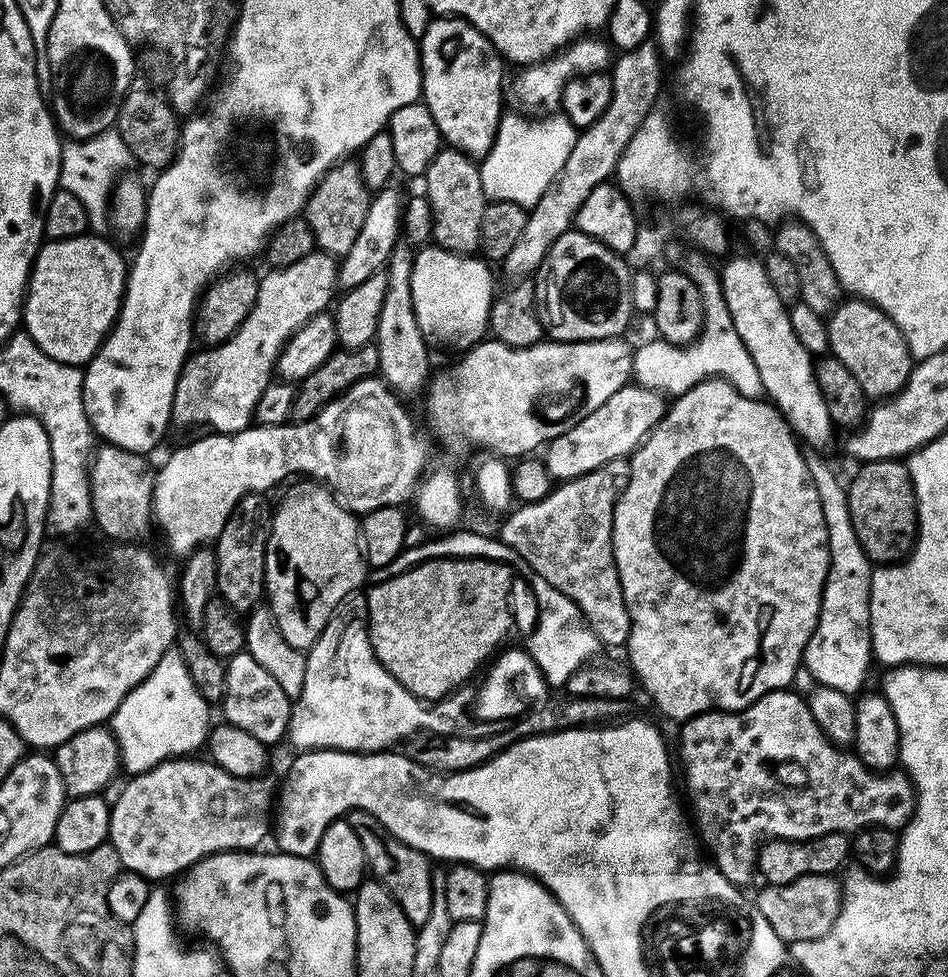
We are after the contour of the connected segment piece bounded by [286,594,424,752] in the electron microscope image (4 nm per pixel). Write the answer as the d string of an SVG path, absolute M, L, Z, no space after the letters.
M353 594L347 596L341 602L336 610L332 621L322 630L322 634L316 639L315 644L306 652L306 670L304 671L304 681L302 682L302 694L295 697L292 705L292 717L290 718L290 726L288 727L287 743L292 743L296 750L311 750L313 748L333 748L339 752L383 752L396 746L396 743L407 741L408 737L417 735L412 731L416 730L416 724L424 724L424 712L420 712L420 708L416 708L416 704L412 704L413 698L416 696L395 680L383 668L378 658L375 657L374 650L371 649L370 638L367 632L367 598L364 594Z

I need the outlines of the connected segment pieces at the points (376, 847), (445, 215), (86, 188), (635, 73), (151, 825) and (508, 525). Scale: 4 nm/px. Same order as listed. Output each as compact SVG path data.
M353 810L347 813L346 819L350 826L354 826L354 834L358 834L358 842L362 842L362 854L367 871L379 880L382 886L386 886L386 890L390 890L394 902L402 906L402 914L410 918L412 925L418 926L426 922L426 918L430 918L430 906L434 902L433 861L424 853L402 842L394 834L390 834L390 830L386 830L386 826L382 826L382 822L374 818L374 814Z
M441 147L440 152L425 170L422 183L423 195L428 197L434 214L432 240L435 247L451 252L472 254L479 249L482 234L482 214L486 197L477 161L457 148Z
M109 130L89 140L69 139L60 149L60 182L63 191L74 194L86 206L89 225L93 229L107 225L110 220L110 197L117 180L133 167L134 161L120 133Z
M649 42L629 52L620 52L617 57L610 68L614 94L610 94L606 114L577 135L574 150L570 150L570 158L566 158L566 166L562 166L556 181L529 211L526 226L518 242L514 242L514 250L504 256L502 267L511 278L528 278L539 269L550 246L554 246L554 242L558 242L558 238L573 227L578 210L582 202L586 202L590 190L613 179L626 146L630 146L630 138L634 138L642 122L657 107L660 82L664 78L664 72L660 69L662 57L659 48Z
M177 758L174 760L163 760L158 766L154 766L150 770L146 770L142 774L131 777L125 783L122 794L118 794L118 802L114 802L110 807L110 830L108 831L108 840L114 846L114 850L118 850L118 858L120 859L121 869L133 872L139 876L143 876L149 882L155 880L164 880L167 876L171 878L179 877L188 871L203 858L203 856L212 856L216 852L242 852L245 850L256 850L261 847L260 844L264 839L269 839L270 829L274 824L274 784L260 776L251 776L248 780L241 776L230 774L226 770L222 770L217 764L212 763L211 759L196 760L200 758Z
M611 467L595 468L573 480L565 480L559 486L553 487L549 496L533 504L521 503L513 507L504 517L504 525L499 525L498 536L506 546L510 546L531 568L554 590L566 594L579 606L600 639L601 645L612 648L627 645L630 634L630 614L626 610L626 602L622 594L622 586L618 578L618 570L612 553L612 515L618 495L618 480Z

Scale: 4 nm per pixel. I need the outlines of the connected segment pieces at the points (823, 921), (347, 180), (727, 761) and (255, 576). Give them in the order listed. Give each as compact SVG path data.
M835 875L803 876L789 884L765 883L763 887L764 889L754 896L760 919L770 925L774 934L778 934L778 938L782 938L789 946L794 942L822 938L840 913L842 884Z
M348 158L333 166L312 189L302 213L310 230L316 235L316 248L327 252L329 256L345 256L350 246L354 246L358 230L362 230L362 222L366 222L369 199L370 189L365 186L359 163L355 159Z
M795 690L767 692L765 696L743 708L741 712L703 712L683 721L679 728L680 760L684 763L684 780L688 783L688 796L692 799L690 812L694 817L695 831L698 833L707 855L716 865L716 869L734 885L745 886L744 884L751 882L752 872L754 876L757 871L758 849L765 838L768 840L817 840L820 836L835 832L855 834L871 828L900 830L912 819L916 809L916 787L912 784L912 777L907 772L903 770L872 772L851 751L827 740L824 731L818 726L818 722L814 722L814 714L810 714L807 699Z
M260 494L243 496L228 516L226 526L222 526L214 541L214 551L218 562L216 590L236 612L247 614L265 599L264 559L268 545L268 532L272 528L273 509L268 508Z

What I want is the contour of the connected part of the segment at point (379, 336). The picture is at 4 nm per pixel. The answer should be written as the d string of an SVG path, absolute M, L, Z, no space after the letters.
M397 243L386 265L386 298L382 298L382 314L378 314L378 330L374 341L380 363L379 375L385 384L401 398L425 391L430 380L428 351L430 345L414 318L414 300L410 298L410 274L414 270L413 249L407 243Z

